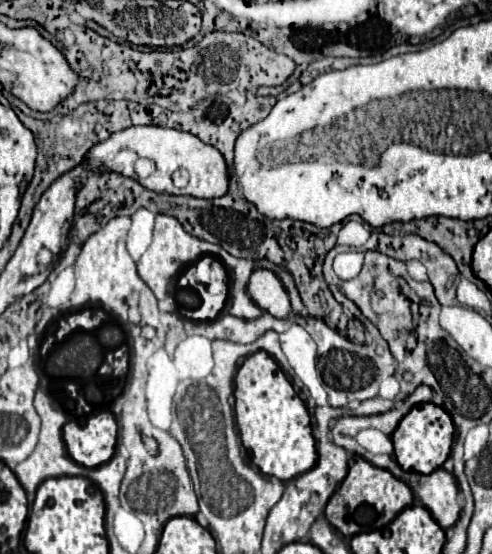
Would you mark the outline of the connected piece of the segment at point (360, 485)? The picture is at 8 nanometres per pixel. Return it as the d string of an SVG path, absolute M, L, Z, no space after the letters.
M362 456L350 458L350 470L340 488L334 492L334 496L326 504L326 520L342 534L342 536L354 536L360 532L372 532L378 528L384 528L388 522L392 522L398 512L402 512L406 506L414 502L414 494L410 486L398 478L392 476L390 470L378 468L364 460Z

